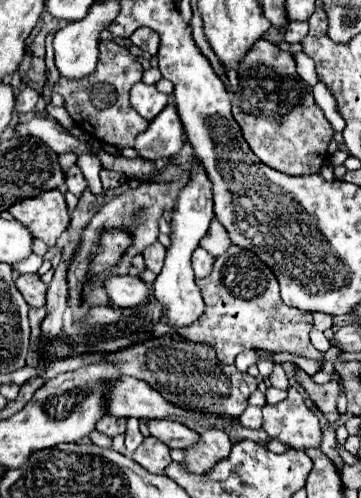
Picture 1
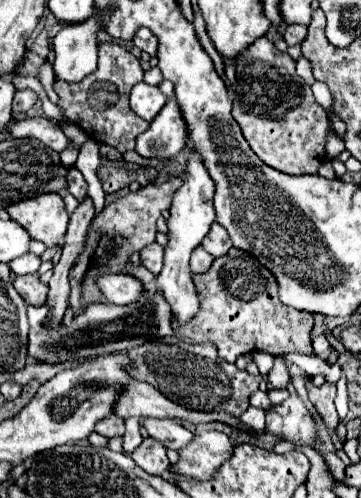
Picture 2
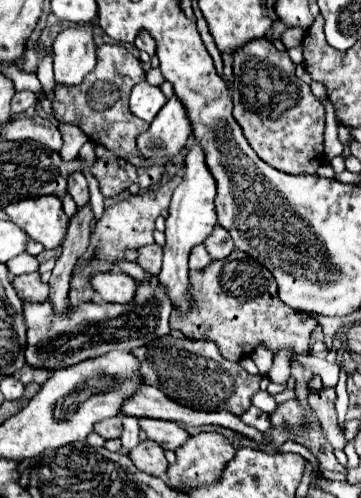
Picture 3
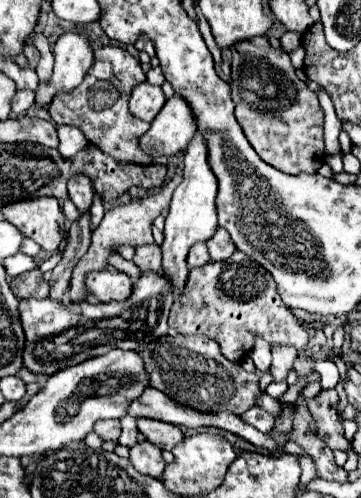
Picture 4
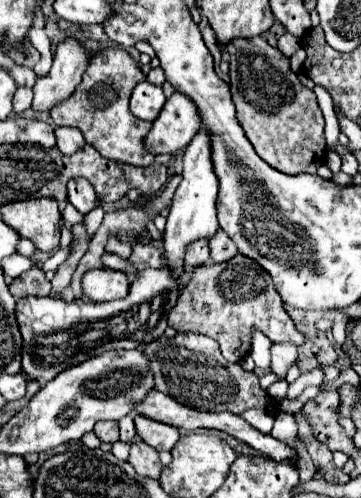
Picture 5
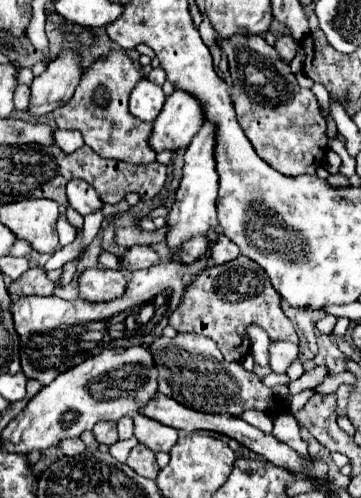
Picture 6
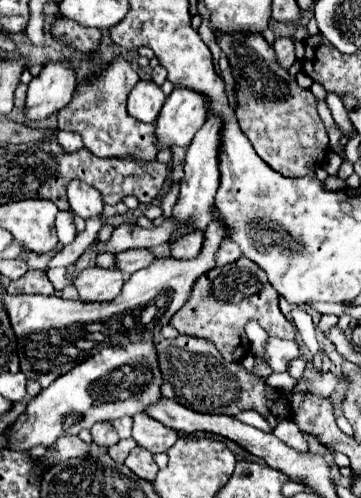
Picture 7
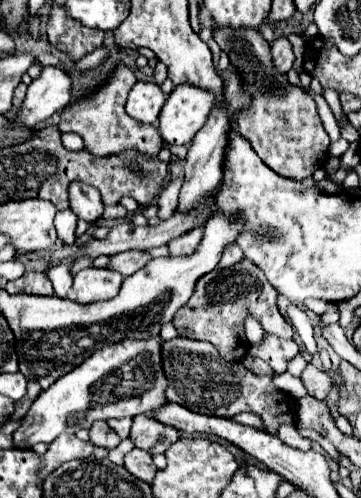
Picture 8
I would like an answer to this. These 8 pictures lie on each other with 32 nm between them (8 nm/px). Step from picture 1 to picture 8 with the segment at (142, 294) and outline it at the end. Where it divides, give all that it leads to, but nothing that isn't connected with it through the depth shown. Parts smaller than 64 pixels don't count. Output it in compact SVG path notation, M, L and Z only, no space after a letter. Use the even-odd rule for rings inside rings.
M86 268L74 276L72 288L76 290L76 302L92 304L100 300L112 300L120 292L122 274L108 268Z

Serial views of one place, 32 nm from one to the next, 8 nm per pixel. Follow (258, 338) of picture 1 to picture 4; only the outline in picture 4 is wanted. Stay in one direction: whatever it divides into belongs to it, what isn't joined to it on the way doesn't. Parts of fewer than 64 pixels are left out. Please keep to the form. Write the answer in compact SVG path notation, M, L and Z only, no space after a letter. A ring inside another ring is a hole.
M232 258L232 262L210 262L202 268L190 270L190 282L186 284L184 296L174 302L168 326L184 336L208 336L220 344L220 350L228 360L240 362L250 354L258 336L272 348L276 344L288 344L302 352L308 346L308 332L312 328L323 329L324 325L318 321L304 326L302 320L298 320L292 310L282 304L276 284L266 268L258 264L250 266L244 258L240 262Z

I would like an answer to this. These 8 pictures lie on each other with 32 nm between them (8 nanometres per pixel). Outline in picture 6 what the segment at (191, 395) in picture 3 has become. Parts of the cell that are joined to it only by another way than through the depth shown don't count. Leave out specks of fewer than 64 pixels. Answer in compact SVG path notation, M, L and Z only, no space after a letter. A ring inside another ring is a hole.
M178 334L174 338L158 338L150 344L150 352L158 370L158 392L172 396L176 402L200 412L228 412L240 416L244 410L256 408L268 412L276 406L270 388L262 386L254 372L246 372L238 362L226 362L214 340L196 334Z

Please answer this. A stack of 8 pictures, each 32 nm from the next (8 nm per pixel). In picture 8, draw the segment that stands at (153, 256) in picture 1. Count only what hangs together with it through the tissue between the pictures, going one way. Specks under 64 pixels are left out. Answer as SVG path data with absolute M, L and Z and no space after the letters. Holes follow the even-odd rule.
M128 250L128 252L120 252L114 254L110 260L110 270L118 270L124 276L134 274L136 270L144 268L148 262L152 260L152 256L144 250Z

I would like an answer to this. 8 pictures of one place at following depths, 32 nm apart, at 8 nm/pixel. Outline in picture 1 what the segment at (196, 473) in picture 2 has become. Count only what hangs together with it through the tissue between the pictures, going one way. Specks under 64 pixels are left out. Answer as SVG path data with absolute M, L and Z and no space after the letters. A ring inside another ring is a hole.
M214 428L214 432L202 434L200 442L186 450L186 458L184 458L186 468L190 472L202 474L208 468L212 468L212 464L226 458L230 454L230 448L232 448L232 442L230 442L228 434Z

